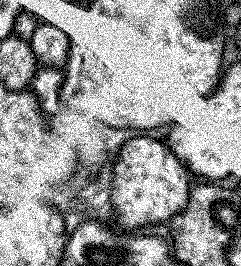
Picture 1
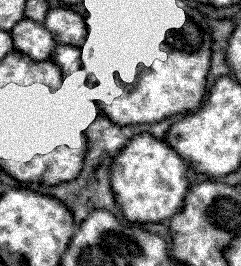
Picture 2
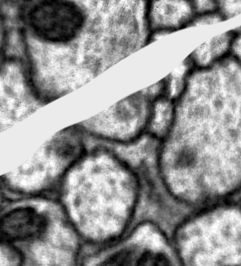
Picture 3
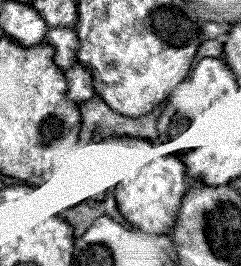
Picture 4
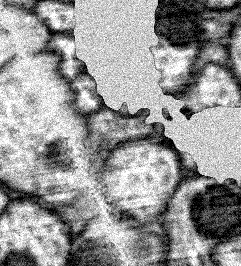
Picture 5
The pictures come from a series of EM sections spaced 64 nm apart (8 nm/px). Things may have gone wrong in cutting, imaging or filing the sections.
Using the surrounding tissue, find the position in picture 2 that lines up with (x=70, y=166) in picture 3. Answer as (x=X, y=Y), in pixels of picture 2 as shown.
(x=176, y=152)

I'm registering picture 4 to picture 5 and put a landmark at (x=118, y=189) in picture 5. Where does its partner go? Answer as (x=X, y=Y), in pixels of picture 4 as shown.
(x=128, y=204)

